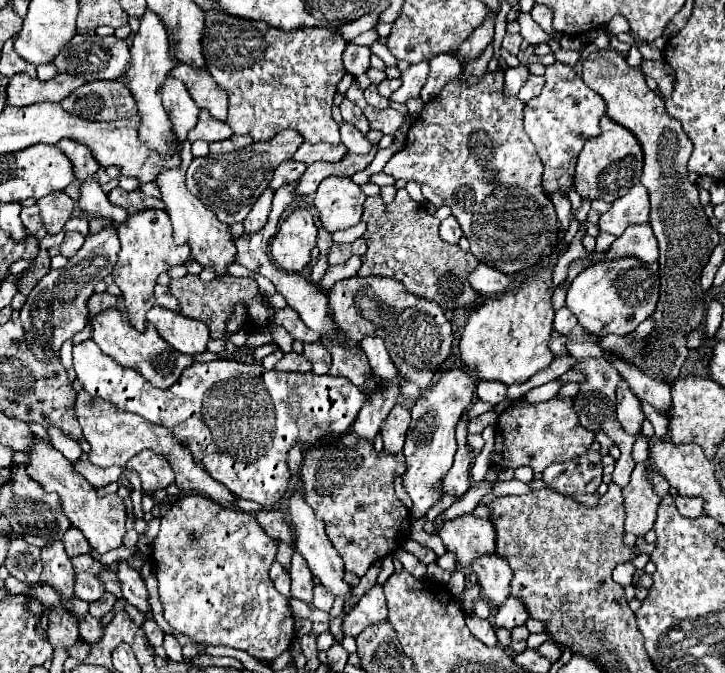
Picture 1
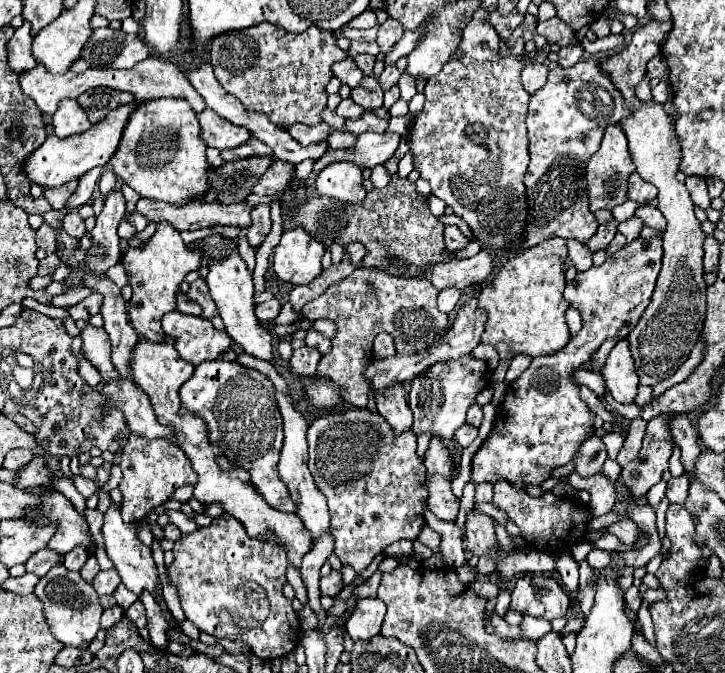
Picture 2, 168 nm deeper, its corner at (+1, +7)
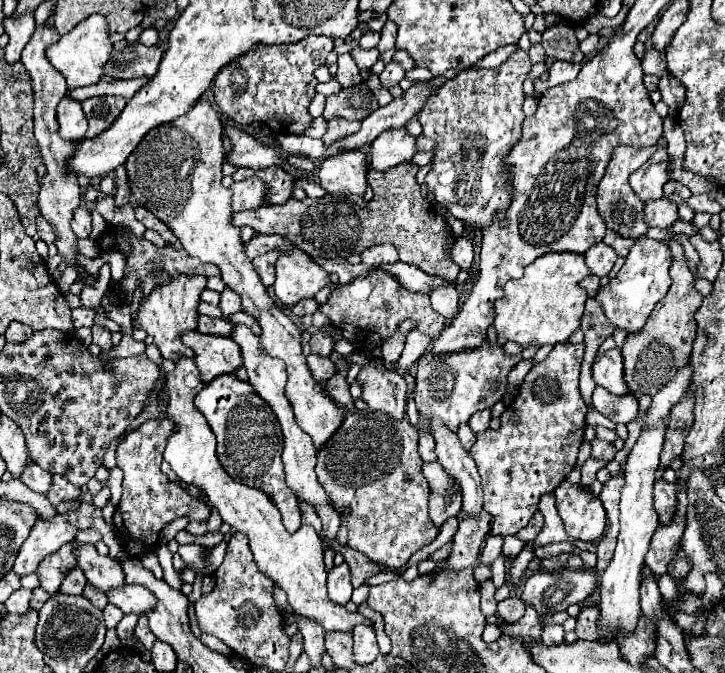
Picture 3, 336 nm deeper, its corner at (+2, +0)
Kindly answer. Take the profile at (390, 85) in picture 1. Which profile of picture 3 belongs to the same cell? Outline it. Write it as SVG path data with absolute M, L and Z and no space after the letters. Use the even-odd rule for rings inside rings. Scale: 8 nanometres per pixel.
M393 60L393 62L389 62L389 64L385 66L385 70L379 74L379 78L381 78L381 84L383 84L385 88L391 88L391 86L399 84L401 78L405 78L405 68L403 68L397 60Z

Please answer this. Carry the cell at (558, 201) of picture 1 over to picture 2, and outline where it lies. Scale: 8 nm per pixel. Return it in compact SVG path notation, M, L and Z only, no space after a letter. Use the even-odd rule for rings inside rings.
M552 237L506 261L500 273L494 275L478 295L478 307L484 309L488 317L480 337L482 345L496 347L498 343L506 343L512 357L520 353L540 357L560 351L570 341L570 333L564 321L568 303L562 297L566 255L566 241Z

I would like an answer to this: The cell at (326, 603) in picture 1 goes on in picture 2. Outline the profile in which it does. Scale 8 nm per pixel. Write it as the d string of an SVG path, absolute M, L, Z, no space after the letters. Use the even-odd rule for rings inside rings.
M332 571L328 577L320 579L320 593L322 595L336 595L342 589L342 575Z

